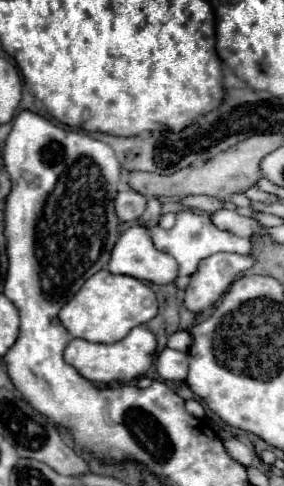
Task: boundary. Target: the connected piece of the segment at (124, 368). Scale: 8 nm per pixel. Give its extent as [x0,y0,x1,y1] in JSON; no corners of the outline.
[65,326,157,384]

